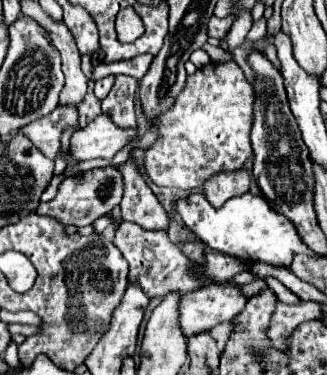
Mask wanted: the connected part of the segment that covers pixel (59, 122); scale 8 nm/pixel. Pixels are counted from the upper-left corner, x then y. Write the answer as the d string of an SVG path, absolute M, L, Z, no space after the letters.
M71 104L55 108L49 116L43 116L43 118L27 124L25 128L21 128L21 132L25 136L29 136L29 140L47 158L55 160L57 154L61 152L61 134L65 130L65 126L79 130L79 114L77 114L77 108L73 108Z

